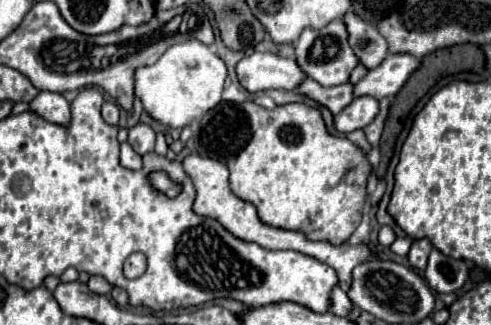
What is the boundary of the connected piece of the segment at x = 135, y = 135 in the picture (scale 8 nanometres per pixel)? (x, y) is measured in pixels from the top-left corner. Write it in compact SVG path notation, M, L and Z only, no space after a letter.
M137 124L137 126L133 126L129 130L129 144L139 156L143 156L147 152L153 152L153 148L155 148L155 132L147 124Z

